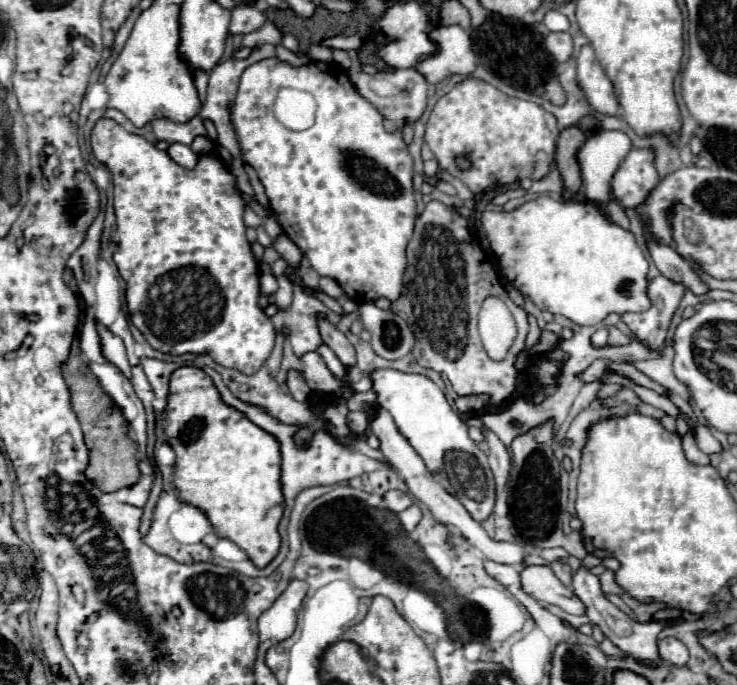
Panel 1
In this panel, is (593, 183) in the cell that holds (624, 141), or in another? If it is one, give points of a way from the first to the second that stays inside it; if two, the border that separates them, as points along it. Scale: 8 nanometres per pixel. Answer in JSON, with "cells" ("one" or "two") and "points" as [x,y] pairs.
{"cells":"one","points":[[602,160]]}

